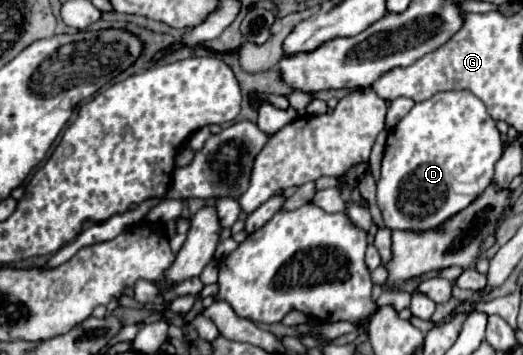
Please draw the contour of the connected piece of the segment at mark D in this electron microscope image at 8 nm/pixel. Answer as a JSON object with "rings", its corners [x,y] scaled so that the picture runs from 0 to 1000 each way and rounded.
{"rings":[[[837,259],[799,287],[738,394],[723,580],[746,648],[822,648],[891,586],[941,513],[960,394],[941,327],[902,259]]]}

